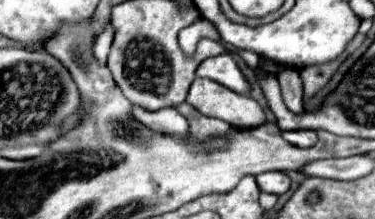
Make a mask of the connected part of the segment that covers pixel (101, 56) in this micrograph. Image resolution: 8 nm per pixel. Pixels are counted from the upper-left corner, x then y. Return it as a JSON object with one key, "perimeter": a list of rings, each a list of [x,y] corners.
{"perimeter":[[[106,27],[104,33],[96,39],[94,43],[94,57],[98,63],[106,63],[106,57],[108,57],[108,51],[110,51],[110,45],[112,45],[112,29]]]}

